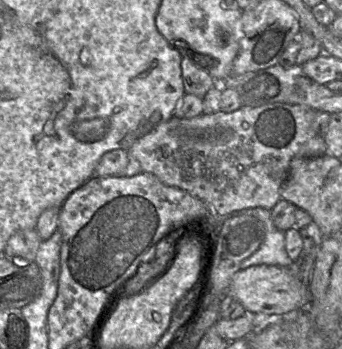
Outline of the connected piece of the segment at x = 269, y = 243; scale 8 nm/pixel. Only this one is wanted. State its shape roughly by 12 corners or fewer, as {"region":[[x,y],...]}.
{"region":[[248,208],[226,217],[247,214],[264,225],[260,247],[240,264],[289,267],[284,232],[277,229],[270,210]]}

